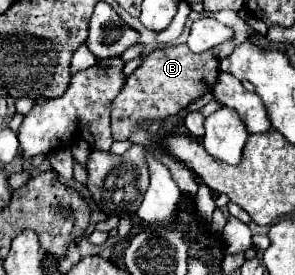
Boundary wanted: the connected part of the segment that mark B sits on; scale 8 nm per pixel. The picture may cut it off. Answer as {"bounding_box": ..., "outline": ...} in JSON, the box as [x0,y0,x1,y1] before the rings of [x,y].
{"bounding_box":[111,44,219,141],"outline":[[[187,44],[179,46],[165,46],[153,50],[149,56],[143,58],[143,64],[133,72],[133,76],[127,80],[127,84],[121,88],[117,98],[113,100],[111,106],[111,131],[115,141],[125,141],[129,134],[135,130],[135,120],[137,118],[167,118],[177,114],[179,110],[187,108],[191,102],[201,98],[205,92],[211,92],[219,74],[219,62],[211,52],[205,54],[193,54]]]}

